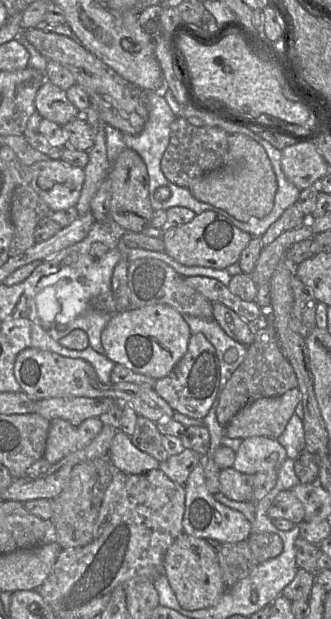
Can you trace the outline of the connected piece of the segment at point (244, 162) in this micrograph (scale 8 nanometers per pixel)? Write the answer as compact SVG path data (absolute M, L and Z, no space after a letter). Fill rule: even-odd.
M229 134L224 164L193 181L189 189L197 200L225 210L239 221L248 222L261 220L272 211L277 180L265 149L257 141L245 134Z

